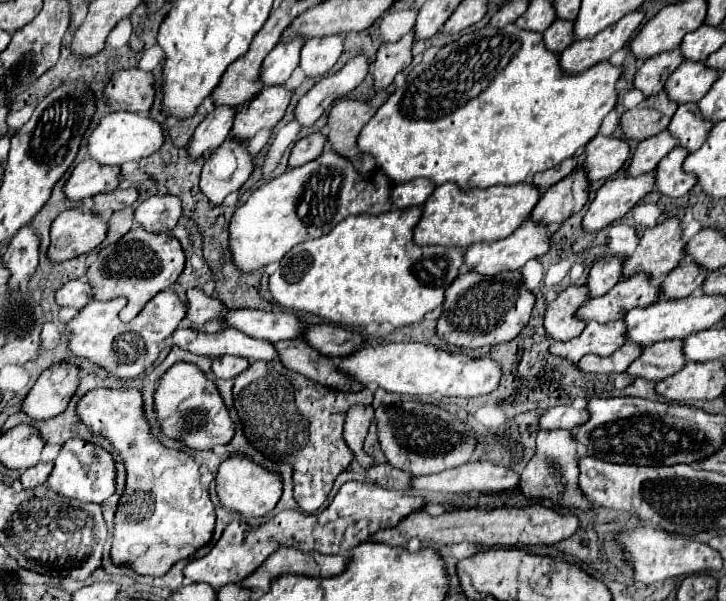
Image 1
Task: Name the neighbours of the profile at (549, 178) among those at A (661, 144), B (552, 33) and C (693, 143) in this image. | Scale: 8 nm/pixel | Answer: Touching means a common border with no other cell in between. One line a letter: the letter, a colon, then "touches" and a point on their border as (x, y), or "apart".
A: apart
B: apart
C: apart

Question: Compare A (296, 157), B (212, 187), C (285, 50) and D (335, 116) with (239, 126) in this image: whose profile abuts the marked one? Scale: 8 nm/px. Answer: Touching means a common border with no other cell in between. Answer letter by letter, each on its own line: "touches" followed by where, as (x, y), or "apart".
A: apart
B: touches (238, 140)
C: touches (273, 85)
D: apart

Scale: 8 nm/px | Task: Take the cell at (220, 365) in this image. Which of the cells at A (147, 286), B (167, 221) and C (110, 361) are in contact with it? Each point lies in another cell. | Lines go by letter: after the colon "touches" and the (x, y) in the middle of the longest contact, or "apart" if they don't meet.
A: apart
B: apart
C: apart

